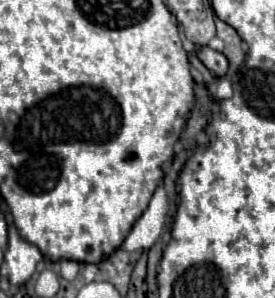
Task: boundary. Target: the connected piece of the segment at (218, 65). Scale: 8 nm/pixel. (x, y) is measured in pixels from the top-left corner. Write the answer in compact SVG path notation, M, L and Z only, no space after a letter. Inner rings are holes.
M201 46L199 50L197 50L197 56L199 56L199 60L215 74L215 76L225 76L225 72L227 72L227 58L221 54L221 52L217 52L217 50L211 50L209 46Z

